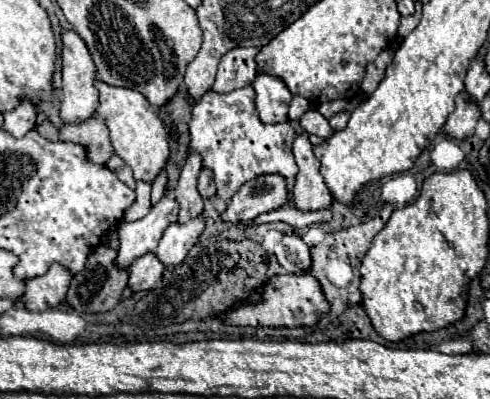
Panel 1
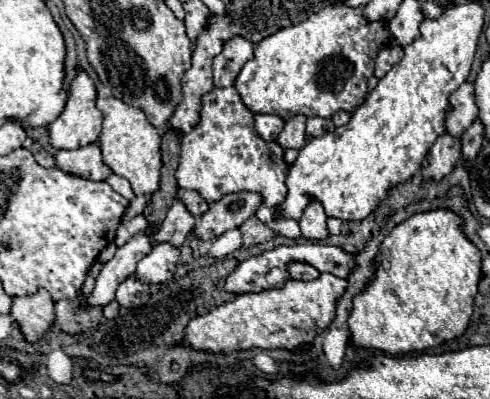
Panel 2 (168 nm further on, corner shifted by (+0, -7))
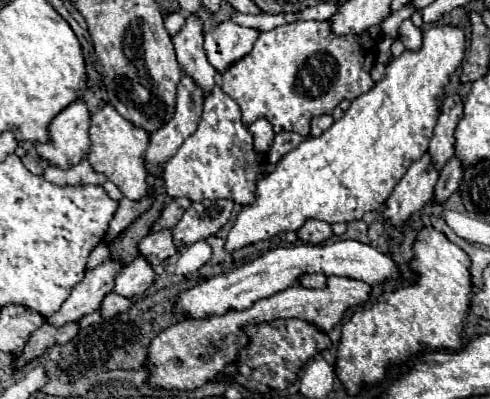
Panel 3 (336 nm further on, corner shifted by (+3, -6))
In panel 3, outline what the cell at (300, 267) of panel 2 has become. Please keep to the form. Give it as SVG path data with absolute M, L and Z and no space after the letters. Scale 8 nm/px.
M316 273L316 275L302 275L300 283L302 283L302 287L308 287L308 289L324 289L326 287L326 277L320 275L320 273Z

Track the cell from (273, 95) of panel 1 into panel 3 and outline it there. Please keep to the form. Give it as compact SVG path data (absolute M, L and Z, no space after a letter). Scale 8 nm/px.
M258 119L256 123L252 123L248 127L248 131L252 133L254 137L254 149L258 153L268 153L270 145L272 145L272 139L274 139L274 131L272 131L272 125L266 121L266 119Z

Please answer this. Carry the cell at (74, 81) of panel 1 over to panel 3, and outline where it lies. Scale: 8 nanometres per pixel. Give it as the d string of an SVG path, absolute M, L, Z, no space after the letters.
M78 99L54 117L54 121L50 123L52 143L38 143L36 153L50 165L68 169L80 163L90 151L88 127L90 113L86 109L86 103Z

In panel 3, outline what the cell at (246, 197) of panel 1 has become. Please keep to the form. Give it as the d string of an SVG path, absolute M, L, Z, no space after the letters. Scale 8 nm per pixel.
M214 199L214 201L200 201L192 203L178 225L172 229L172 239L176 247L186 247L196 241L202 241L210 235L214 235L220 227L226 225L230 211L232 211L230 199Z

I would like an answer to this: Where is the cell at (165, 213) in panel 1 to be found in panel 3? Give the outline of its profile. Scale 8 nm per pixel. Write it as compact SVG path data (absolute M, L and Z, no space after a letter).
M106 259L100 267L88 271L86 277L72 287L72 293L62 303L62 307L54 315L46 317L46 323L54 327L62 327L66 323L74 323L82 319L88 313L98 311L106 293L112 291L112 283L120 269L122 267L116 267L116 263L108 263Z

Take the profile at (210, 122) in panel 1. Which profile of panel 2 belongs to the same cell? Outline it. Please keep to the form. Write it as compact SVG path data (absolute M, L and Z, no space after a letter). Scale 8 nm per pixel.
M229 86L229 88L213 88L209 94L205 94L201 98L201 118L199 124L193 126L191 132L181 136L181 158L179 158L179 168L175 172L177 176L177 184L181 188L187 190L197 190L207 202L217 202L221 200L225 194L231 192L243 192L243 190L251 190L251 192L259 192L265 196L265 202L261 204L261 208L257 210L257 218L267 224L271 230L275 230L281 236L297 239L301 236L301 230L297 220L291 218L283 218L279 216L279 208L285 202L287 196L287 186L285 186L285 178L289 172L289 164L285 162L285 150L279 146L279 142L271 140L263 140L253 126L253 112L243 104L239 92Z

